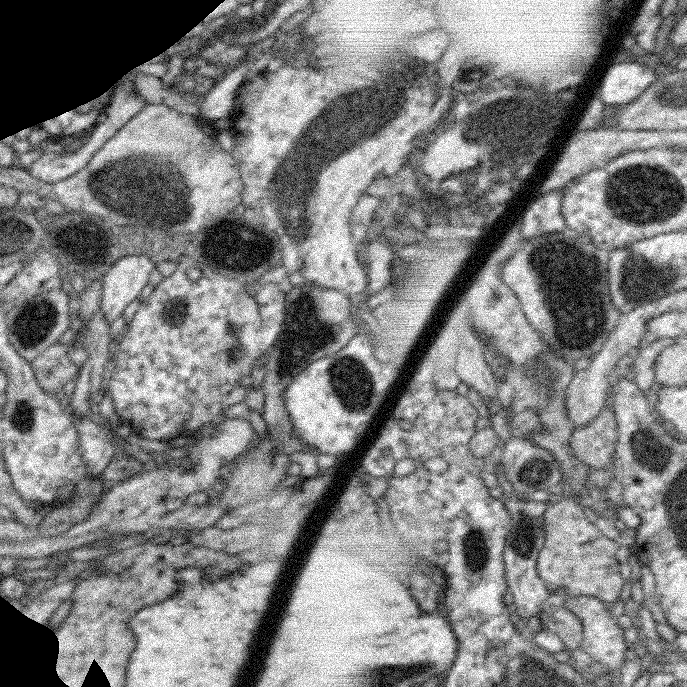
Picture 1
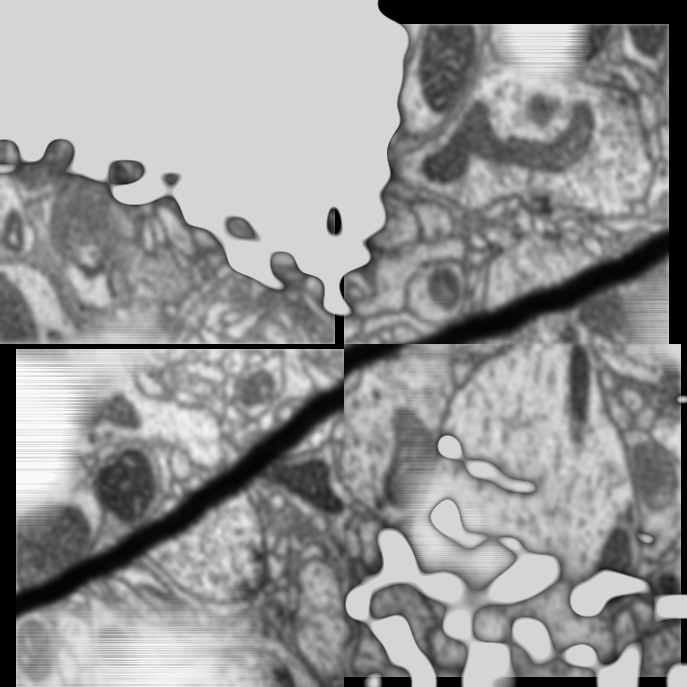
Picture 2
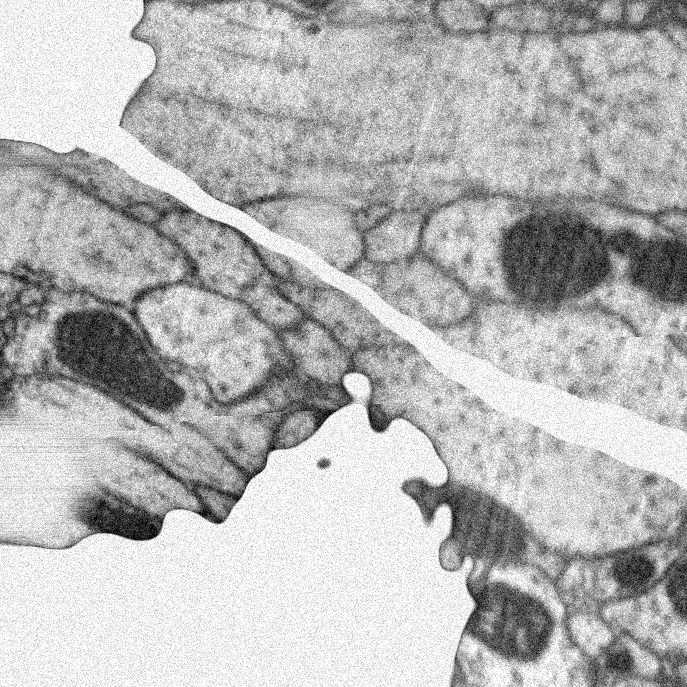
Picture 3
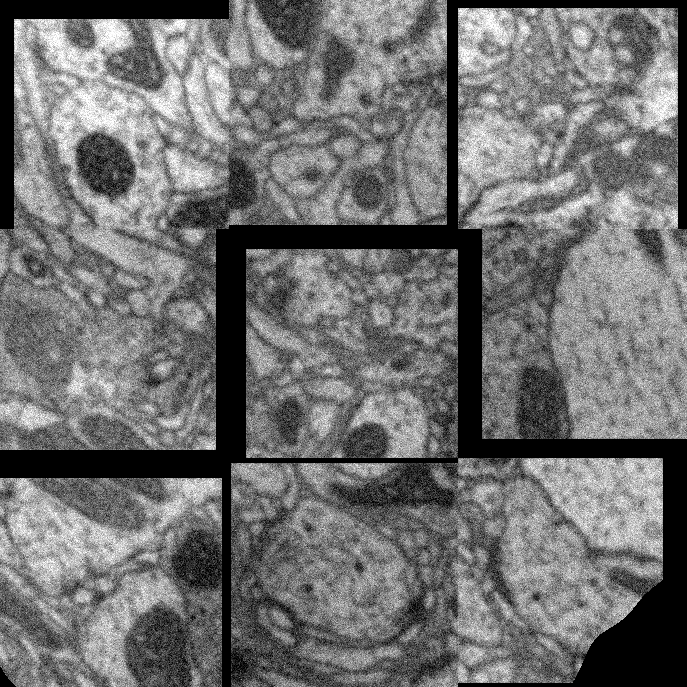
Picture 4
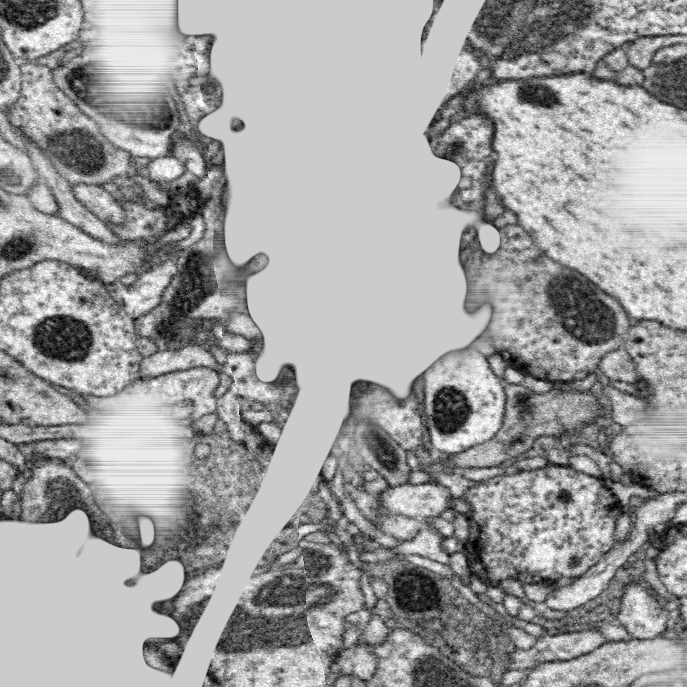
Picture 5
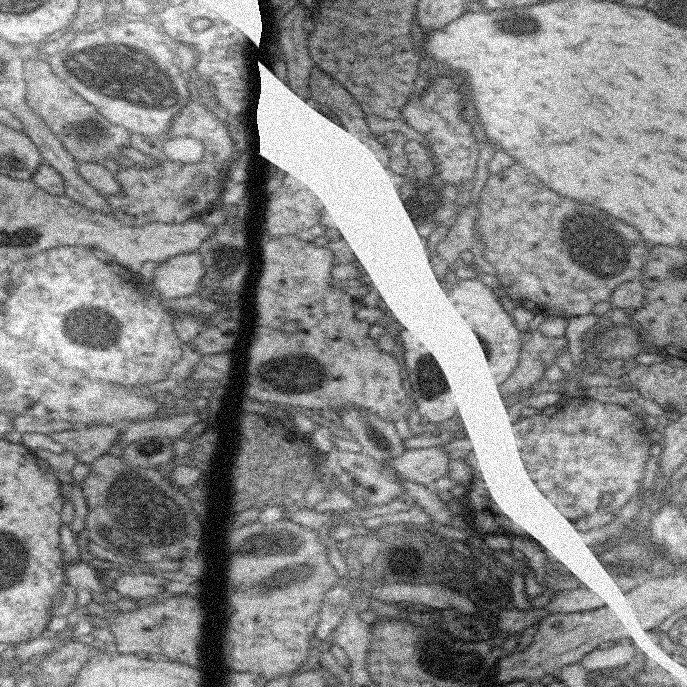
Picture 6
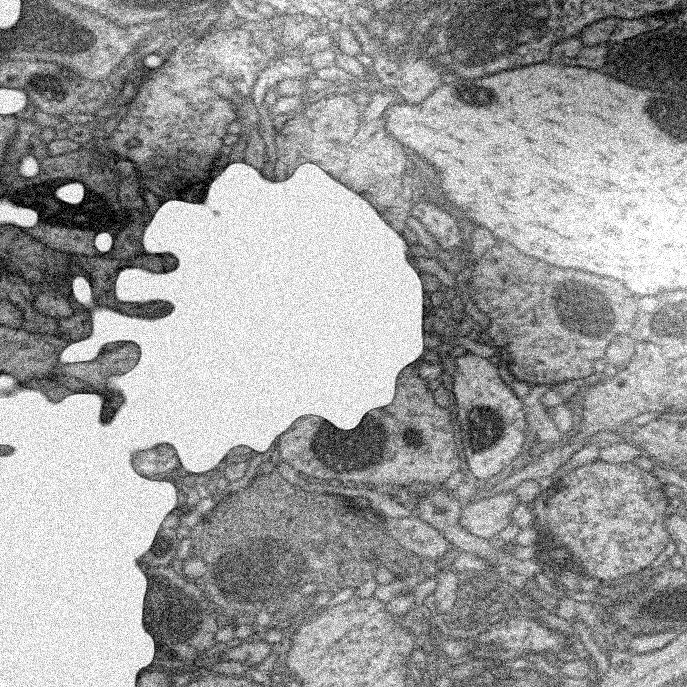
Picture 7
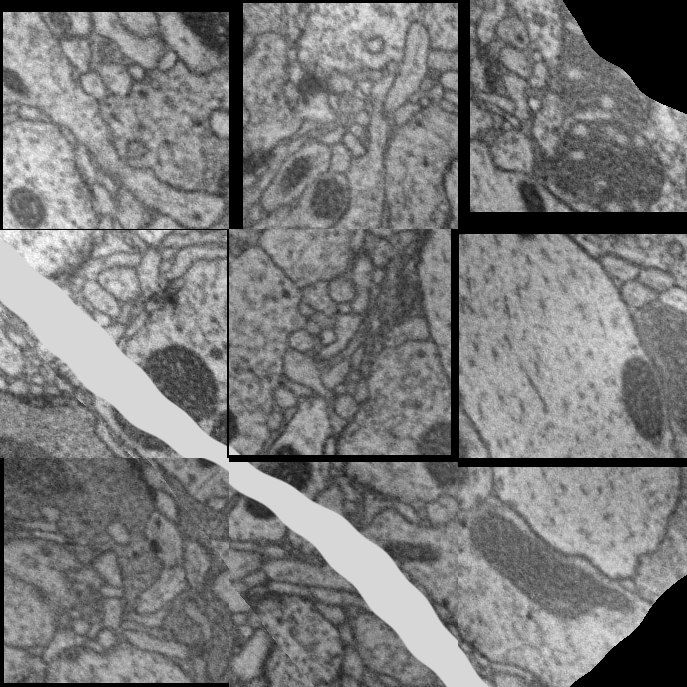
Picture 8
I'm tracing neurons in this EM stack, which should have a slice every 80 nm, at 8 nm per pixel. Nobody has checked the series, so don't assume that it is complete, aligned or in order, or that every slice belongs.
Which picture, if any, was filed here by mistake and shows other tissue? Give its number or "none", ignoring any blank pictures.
3

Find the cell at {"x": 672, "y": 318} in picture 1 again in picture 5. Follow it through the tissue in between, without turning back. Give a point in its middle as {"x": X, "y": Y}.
{"x": 103, "y": 205}

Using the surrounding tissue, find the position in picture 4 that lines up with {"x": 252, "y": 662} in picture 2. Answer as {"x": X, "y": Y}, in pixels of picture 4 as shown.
{"x": 441, "y": 672}

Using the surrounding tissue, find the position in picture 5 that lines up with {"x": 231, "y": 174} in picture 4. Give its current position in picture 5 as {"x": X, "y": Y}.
{"x": 198, "y": 267}

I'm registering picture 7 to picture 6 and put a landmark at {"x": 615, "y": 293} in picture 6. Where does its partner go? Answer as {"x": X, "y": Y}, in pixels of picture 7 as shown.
{"x": 610, "y": 353}

